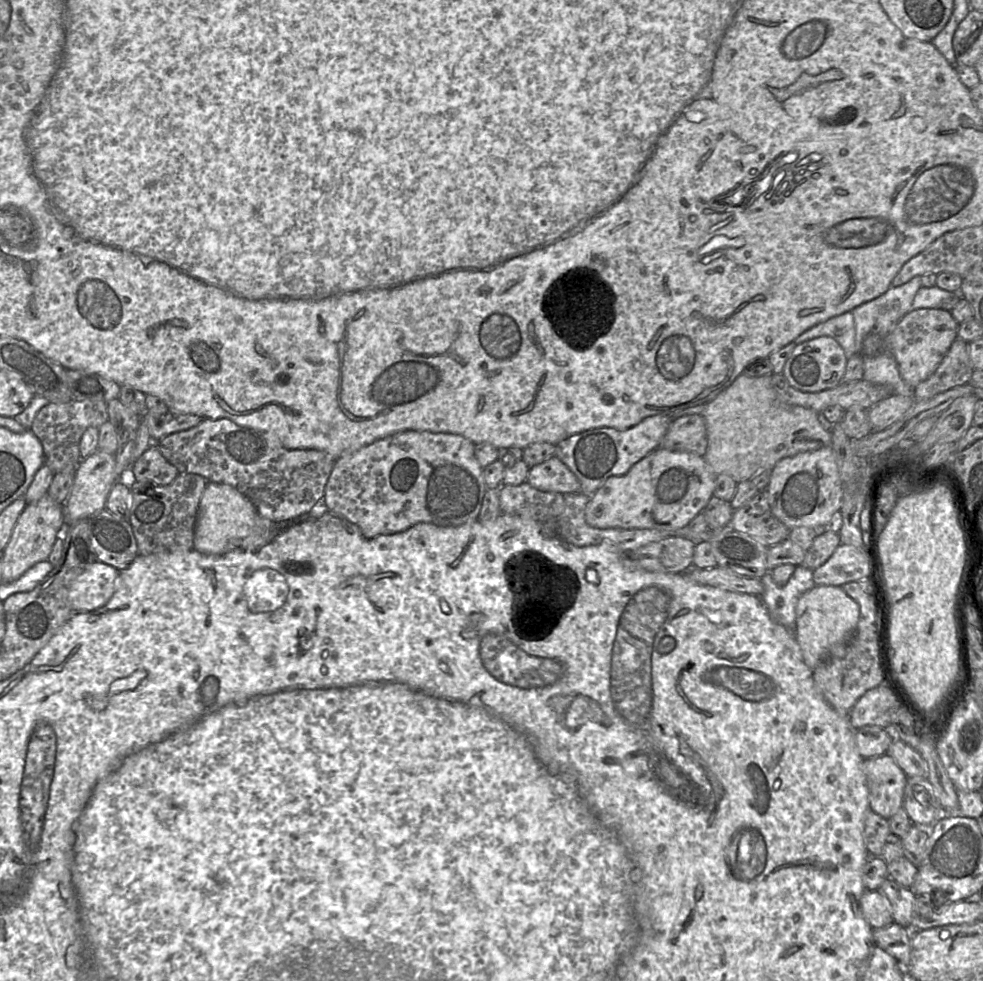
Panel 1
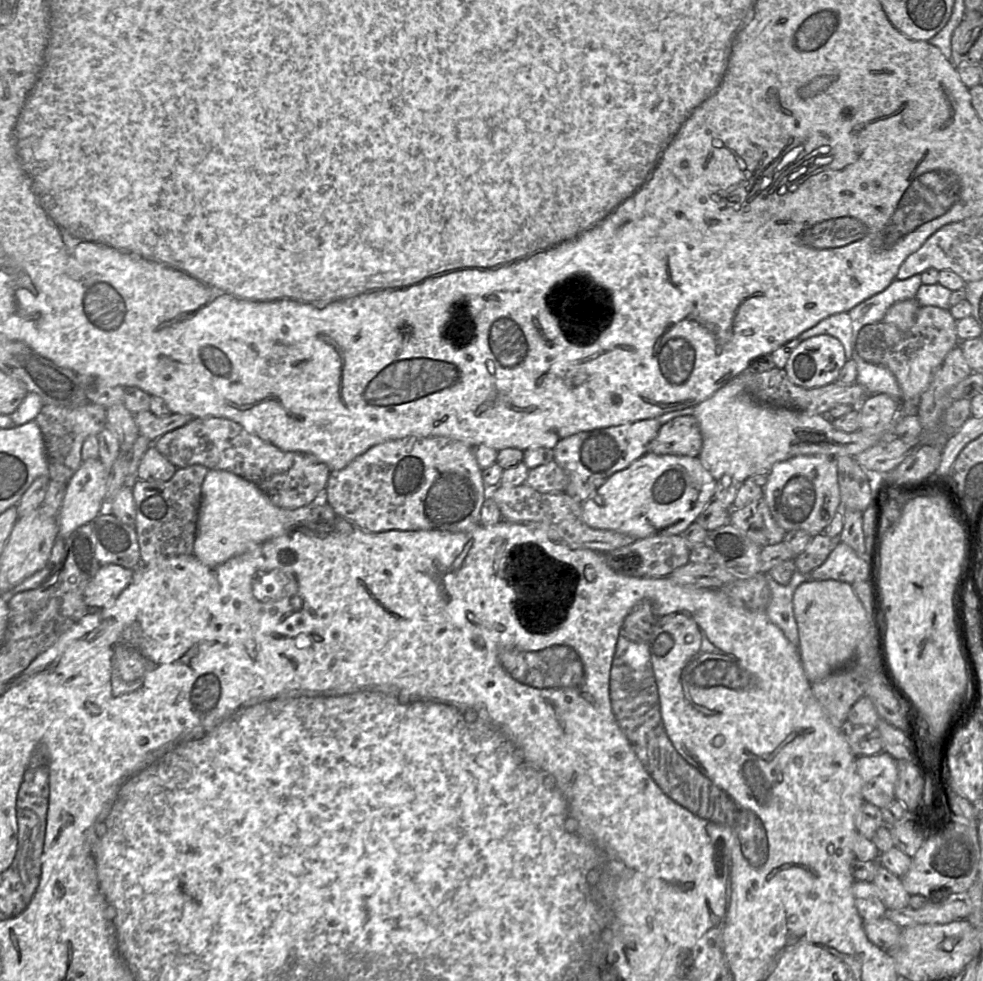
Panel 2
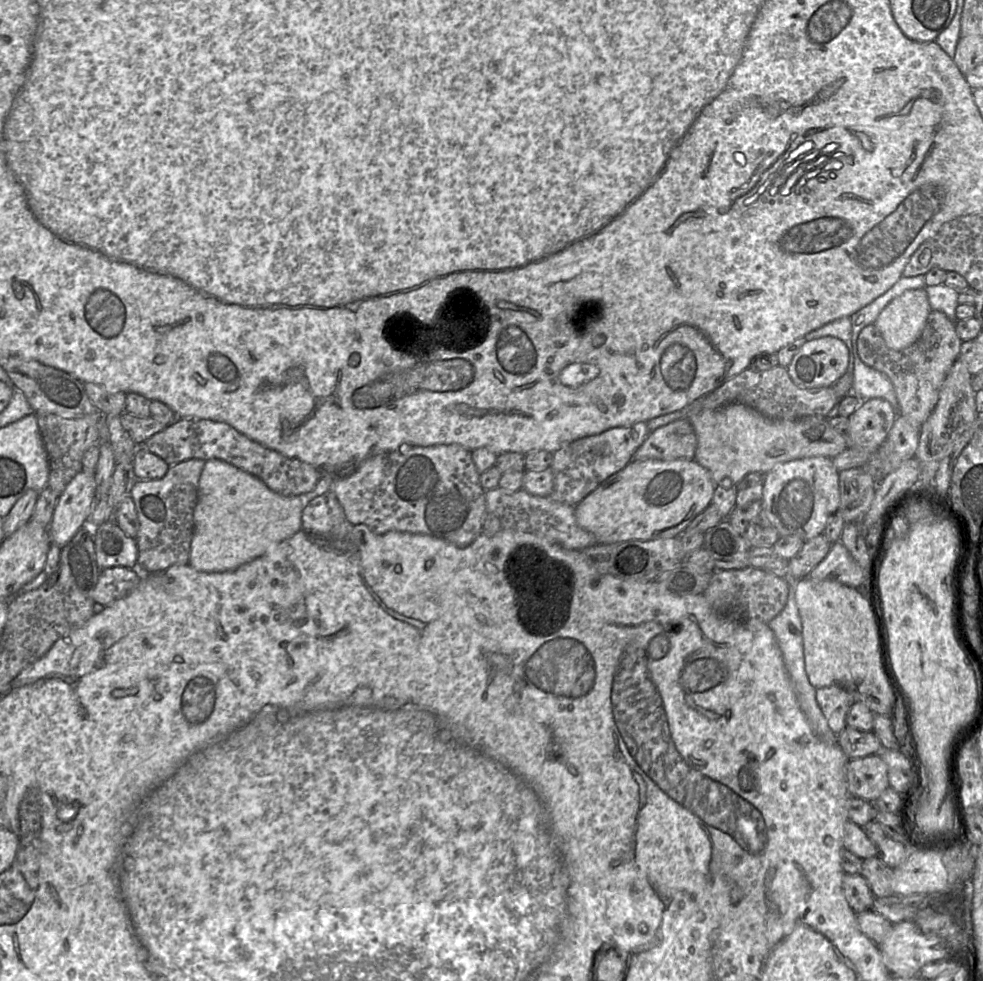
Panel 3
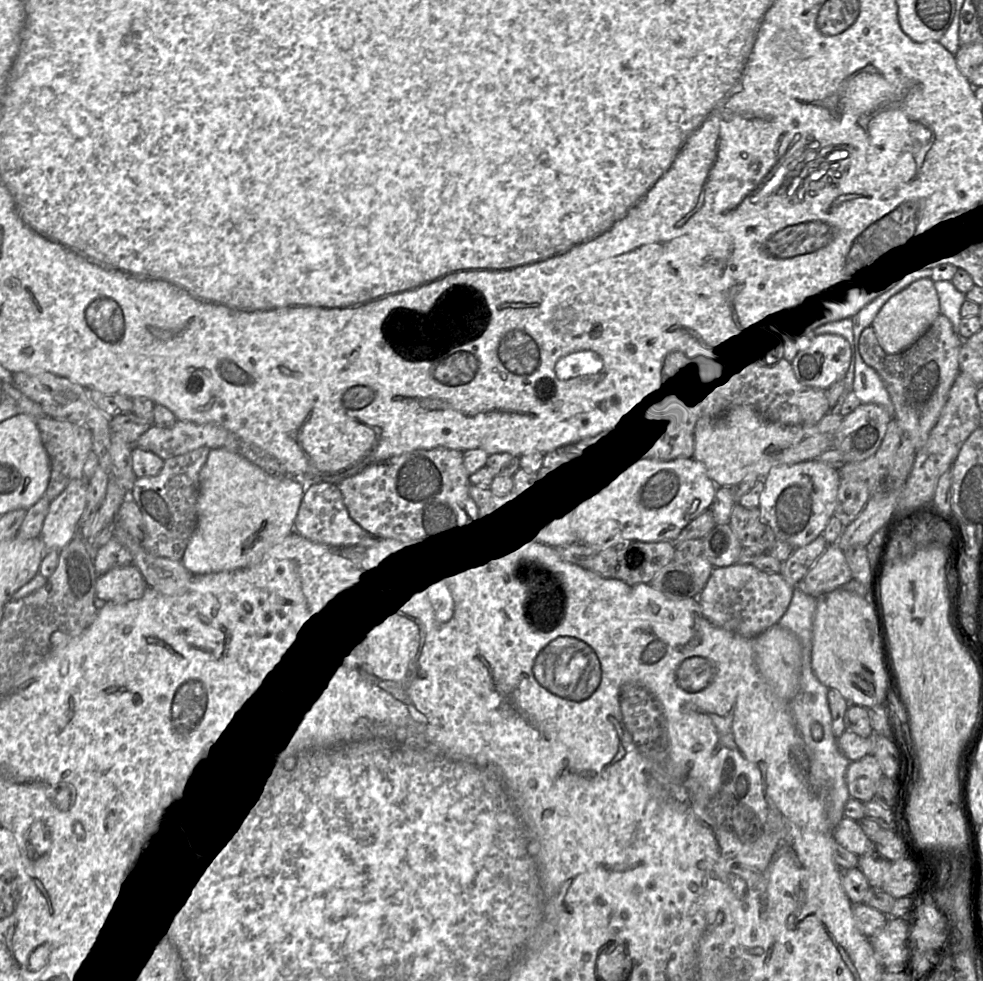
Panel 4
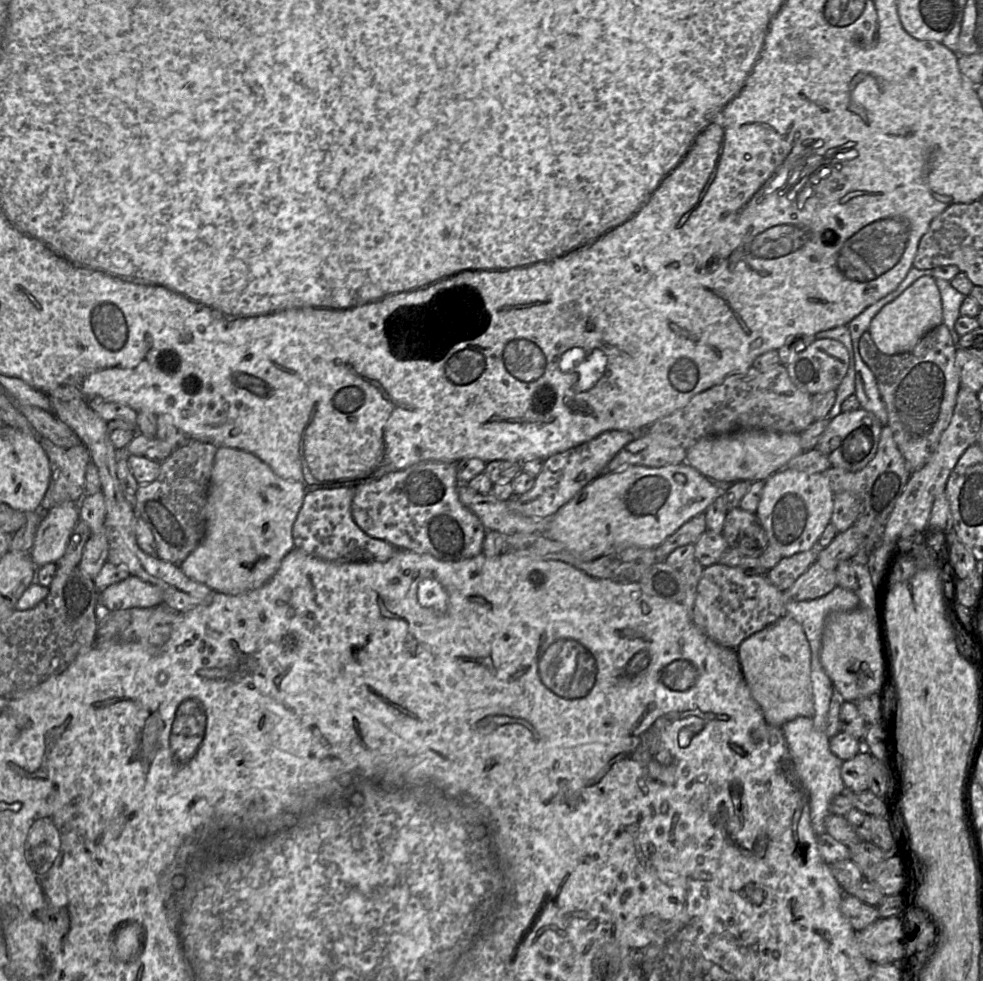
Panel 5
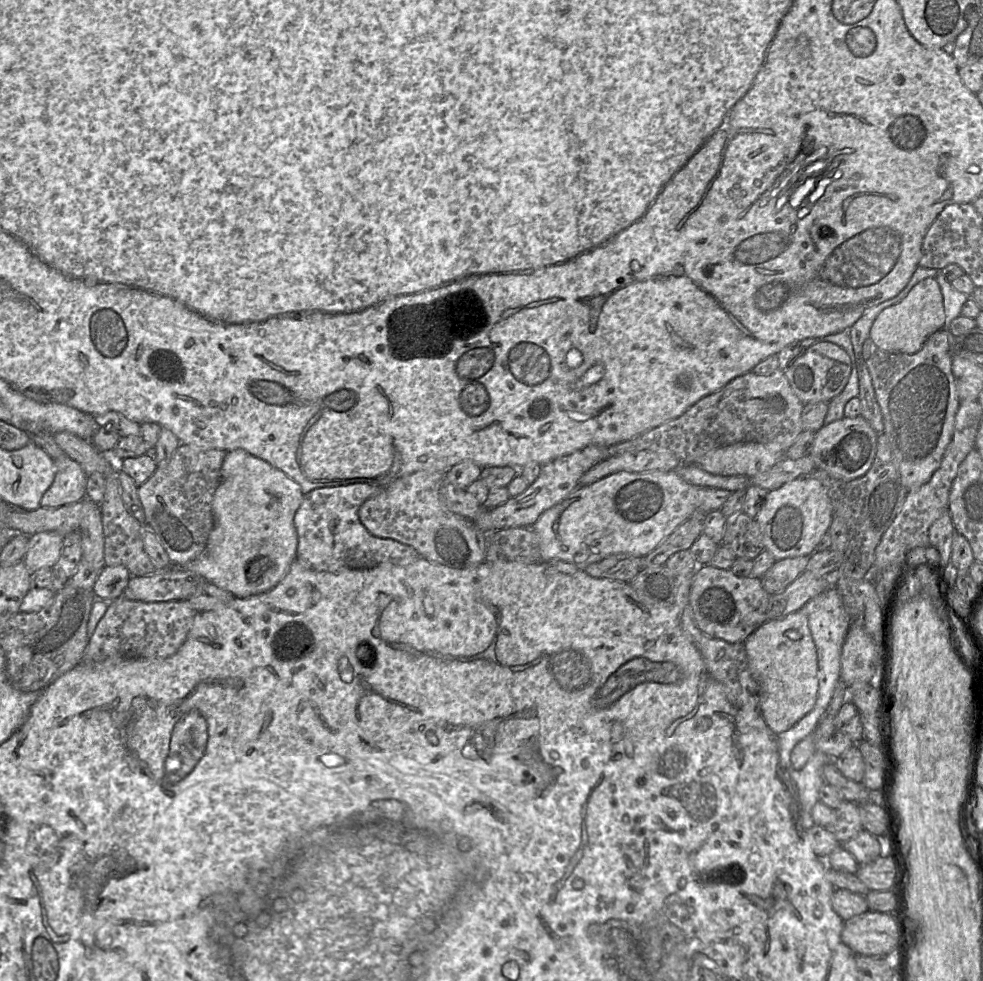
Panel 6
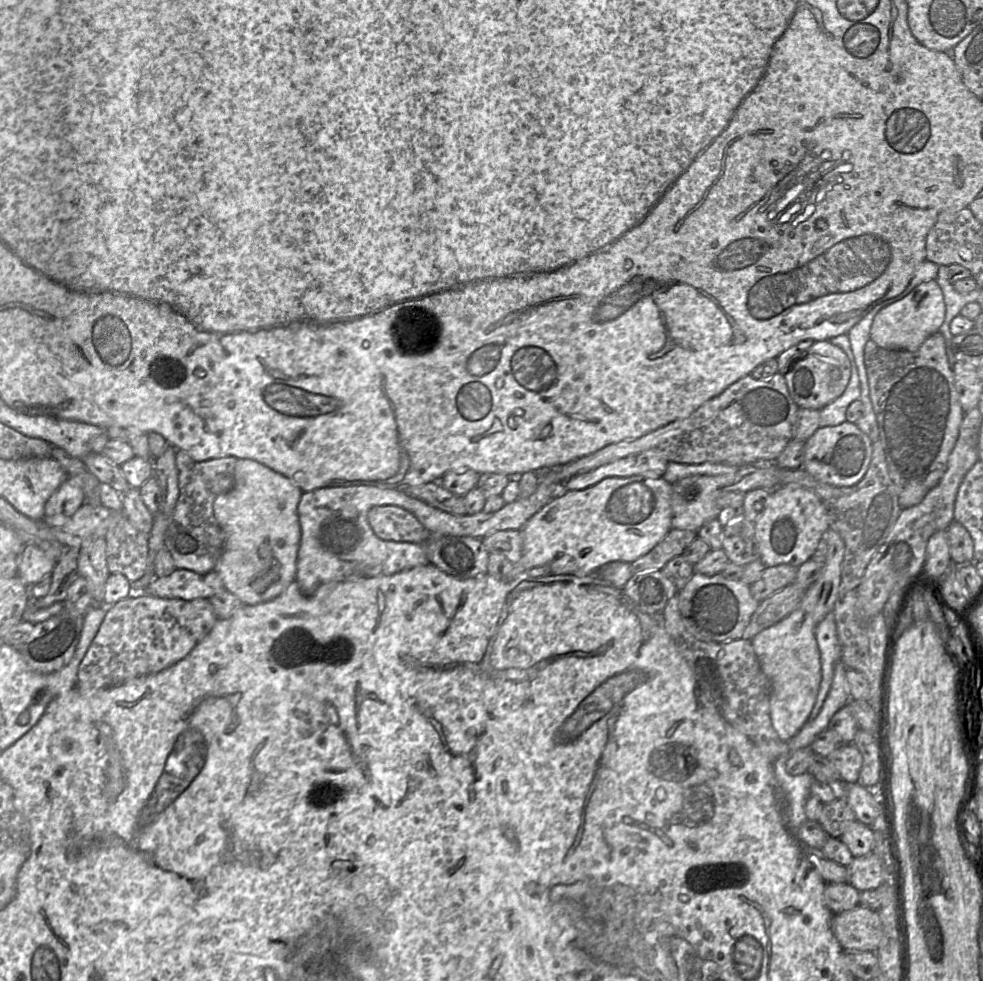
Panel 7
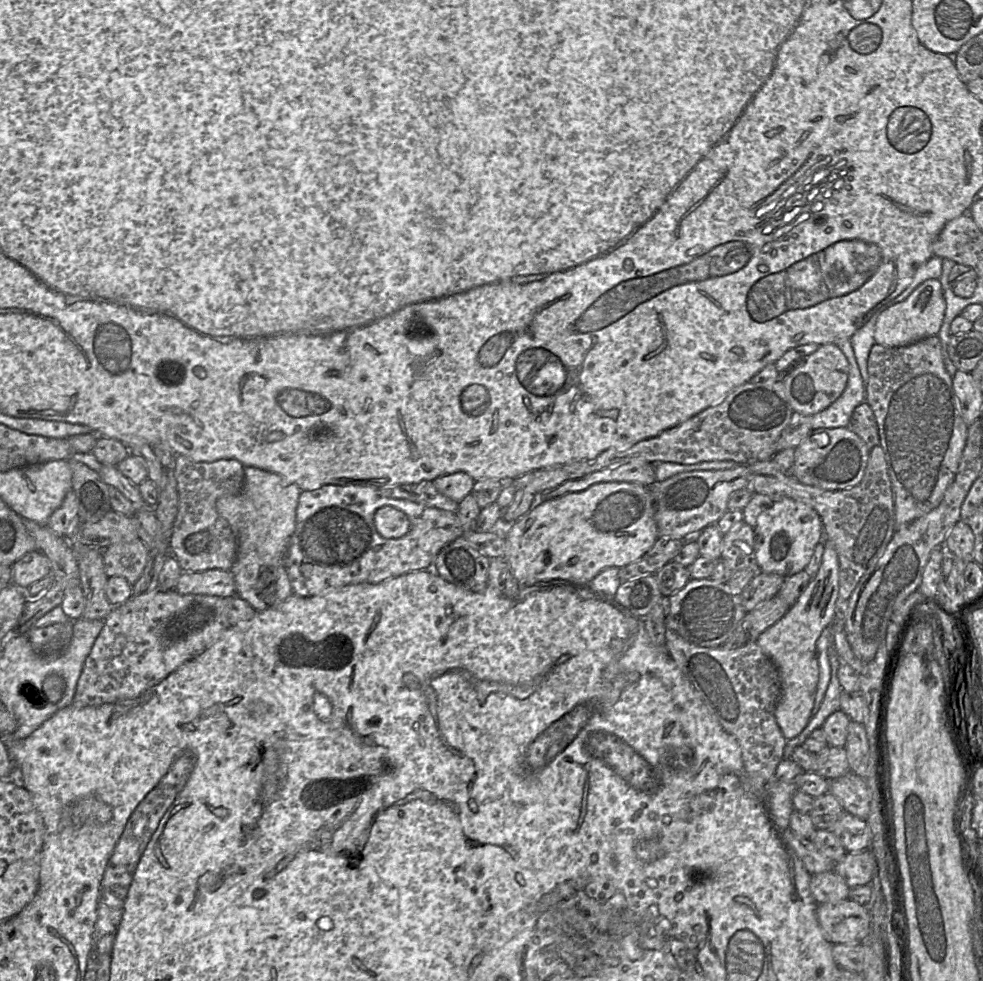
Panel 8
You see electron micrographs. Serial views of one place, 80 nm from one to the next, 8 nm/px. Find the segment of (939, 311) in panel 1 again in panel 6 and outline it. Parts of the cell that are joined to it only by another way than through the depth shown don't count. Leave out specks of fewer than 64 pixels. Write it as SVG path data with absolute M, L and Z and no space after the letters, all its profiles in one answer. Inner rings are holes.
M943 329L936 331L914 354L882 351L868 338L863 343L862 356L881 409L893 463L906 489L917 489L940 467L960 406L947 333Z

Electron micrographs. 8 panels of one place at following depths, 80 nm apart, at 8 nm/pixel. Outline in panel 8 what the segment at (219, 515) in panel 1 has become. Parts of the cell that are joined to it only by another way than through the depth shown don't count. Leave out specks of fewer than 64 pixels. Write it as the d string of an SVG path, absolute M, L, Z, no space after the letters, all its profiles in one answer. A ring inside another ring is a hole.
M244 467L244 472L244 485L240 493L220 497L216 501L216 509L230 525L237 541L237 558L230 569L236 595L246 600L256 611L263 611L280 605L293 594L285 558L296 527L296 512L302 490L281 475L264 469Z

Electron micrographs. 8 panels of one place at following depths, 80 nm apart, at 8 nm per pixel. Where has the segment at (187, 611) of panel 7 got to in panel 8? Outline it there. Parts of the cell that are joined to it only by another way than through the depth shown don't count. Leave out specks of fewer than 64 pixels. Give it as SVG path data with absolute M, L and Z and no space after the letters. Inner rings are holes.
M174 589L152 591L129 598L117 605L104 619L104 625L87 656L77 682L73 704L100 706L139 696L162 681L185 662L211 647L230 627L224 609L224 597L205 594L180 594Z

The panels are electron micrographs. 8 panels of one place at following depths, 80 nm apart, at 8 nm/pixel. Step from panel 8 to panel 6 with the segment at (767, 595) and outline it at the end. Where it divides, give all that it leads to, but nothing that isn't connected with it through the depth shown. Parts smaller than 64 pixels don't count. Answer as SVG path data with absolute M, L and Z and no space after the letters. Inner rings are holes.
M806 556L776 561L761 578L763 589L770 596L784 591L806 570L808 561Z

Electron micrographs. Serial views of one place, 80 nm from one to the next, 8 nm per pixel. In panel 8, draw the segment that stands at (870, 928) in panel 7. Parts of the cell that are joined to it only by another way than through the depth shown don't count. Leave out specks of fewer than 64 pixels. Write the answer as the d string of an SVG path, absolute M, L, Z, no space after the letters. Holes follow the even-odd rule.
M849 899L818 904L816 916L825 938L831 944L861 944L870 934L869 911Z

